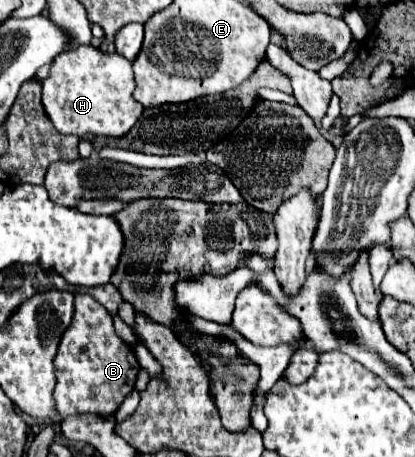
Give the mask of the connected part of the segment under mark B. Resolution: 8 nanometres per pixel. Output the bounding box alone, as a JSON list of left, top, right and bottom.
[55,294,141,420]

